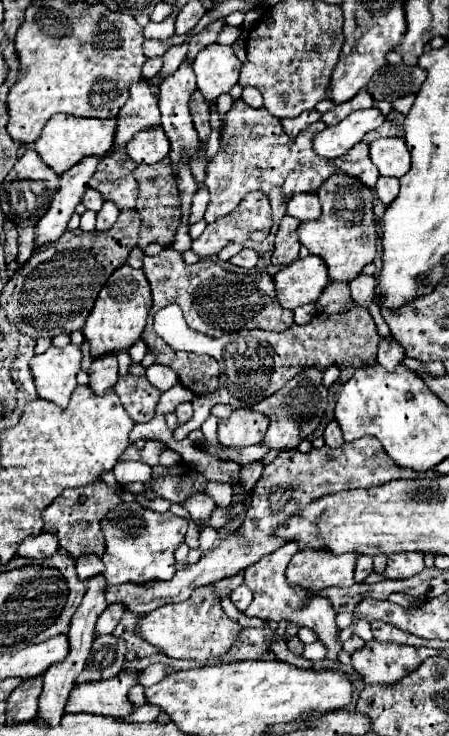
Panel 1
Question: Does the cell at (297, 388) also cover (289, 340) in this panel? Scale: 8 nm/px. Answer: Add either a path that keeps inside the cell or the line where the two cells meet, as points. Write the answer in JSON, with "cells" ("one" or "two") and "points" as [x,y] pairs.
{"cells":"two","points":[[252,407],[255,404],[259,404],[261,400],[278,392],[303,368],[319,367],[323,371]]}

